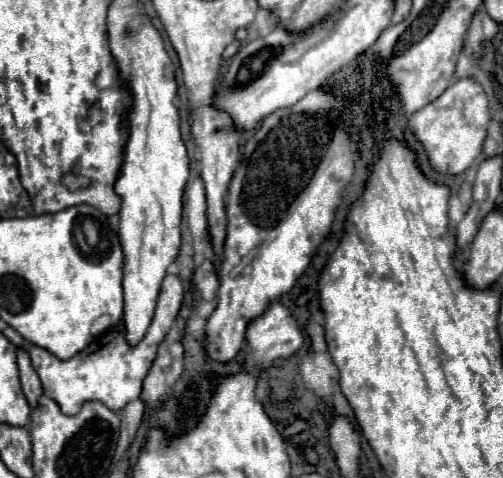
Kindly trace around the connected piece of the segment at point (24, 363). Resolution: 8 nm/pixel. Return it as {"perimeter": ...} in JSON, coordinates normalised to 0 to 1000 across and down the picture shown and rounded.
{"perimeter":[[[36,730],[36,768],[40,768],[40,797],[44,797],[44,822],[60,847],[60,856],[68,860],[76,847],[76,835],[83,826],[83,805],[80,793],[72,785],[72,776],[64,772],[60,747],[48,730]]]}

